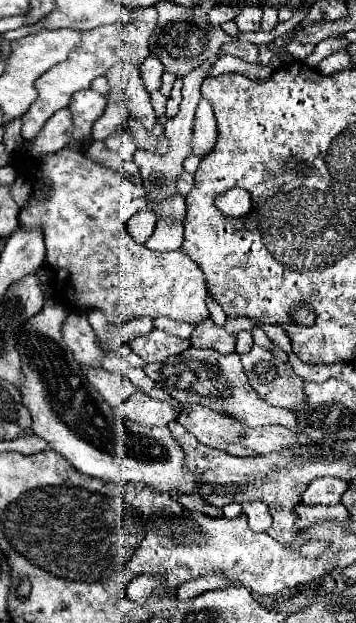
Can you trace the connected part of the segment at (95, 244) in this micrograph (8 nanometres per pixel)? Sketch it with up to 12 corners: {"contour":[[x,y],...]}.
{"contour":[[82,151],[22,163],[42,177],[18,213],[78,311],[126,323],[208,319],[200,267],[126,231],[182,195],[140,185]]}

